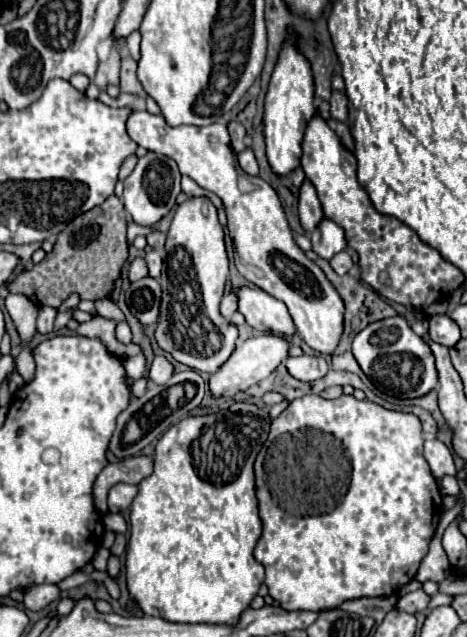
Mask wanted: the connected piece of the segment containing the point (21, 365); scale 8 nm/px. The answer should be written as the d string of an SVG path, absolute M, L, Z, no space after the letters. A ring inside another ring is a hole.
M20 351L18 361L16 361L16 371L24 377L26 383L30 383L34 379L34 371L36 371L36 363L32 359L30 351Z

